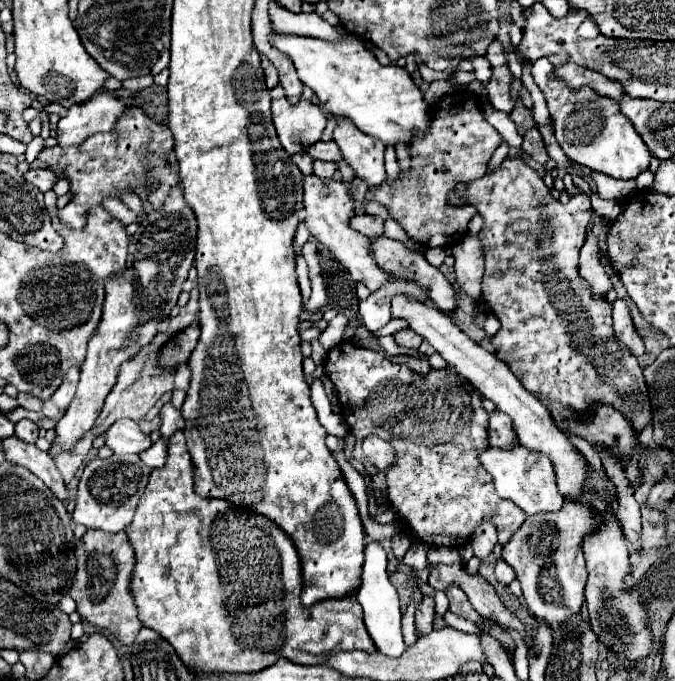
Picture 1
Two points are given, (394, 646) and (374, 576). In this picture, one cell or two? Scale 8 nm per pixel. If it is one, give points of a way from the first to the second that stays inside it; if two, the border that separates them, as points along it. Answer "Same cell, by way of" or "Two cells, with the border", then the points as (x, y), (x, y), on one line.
Same cell, by way of (383, 611)

